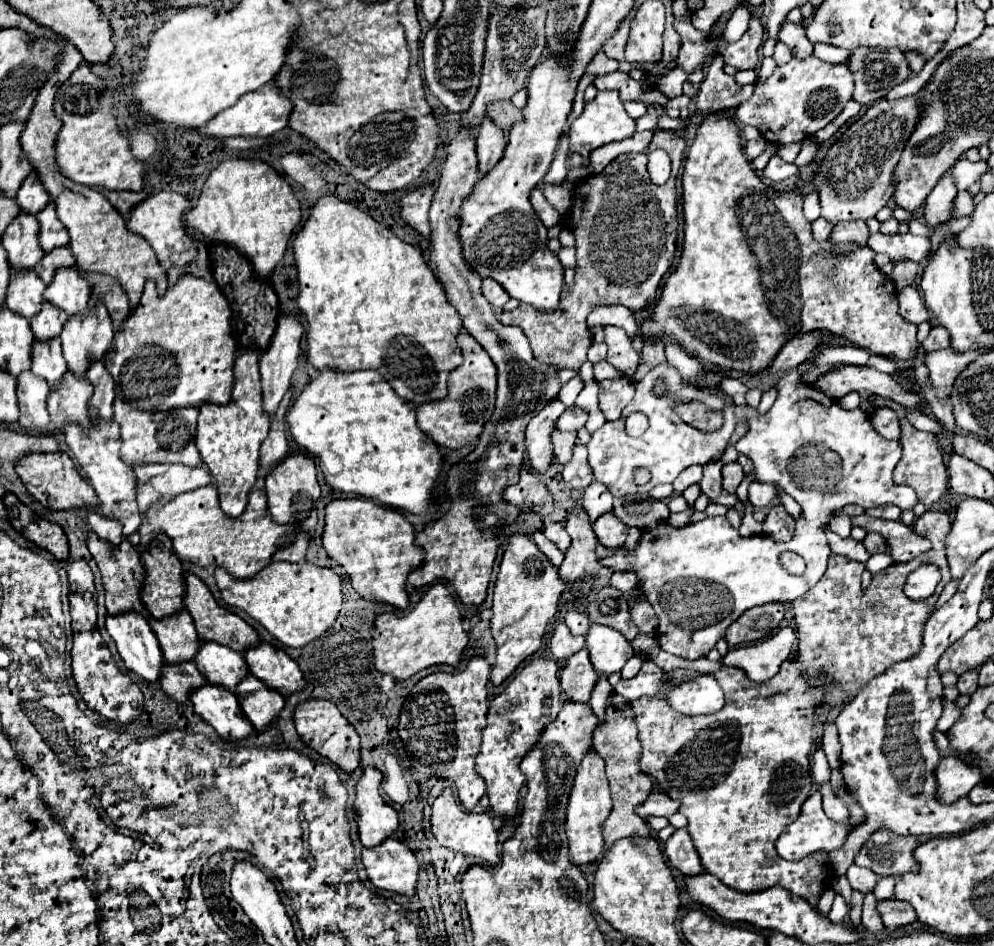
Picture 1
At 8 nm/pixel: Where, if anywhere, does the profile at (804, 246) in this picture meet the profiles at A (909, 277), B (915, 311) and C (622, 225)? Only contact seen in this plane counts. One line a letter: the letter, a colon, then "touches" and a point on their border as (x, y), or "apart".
A: touches (893, 283)
B: touches (900, 313)
C: touches (682, 163)

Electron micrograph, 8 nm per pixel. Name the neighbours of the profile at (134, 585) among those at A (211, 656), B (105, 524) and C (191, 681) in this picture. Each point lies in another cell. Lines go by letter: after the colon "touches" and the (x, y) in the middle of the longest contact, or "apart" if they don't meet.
A: apart
B: touches (106, 539)
C: apart

